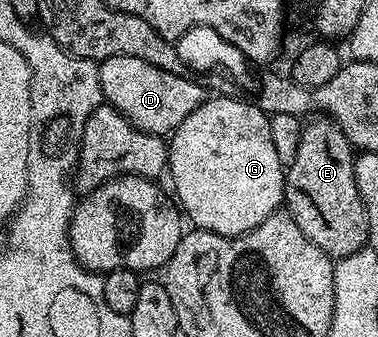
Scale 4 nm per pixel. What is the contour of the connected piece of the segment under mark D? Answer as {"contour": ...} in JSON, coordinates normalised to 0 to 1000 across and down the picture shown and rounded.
{"contour":[[[304,163],[265,184],[262,246],[270,291],[296,323],[325,338],[360,383],[384,395],[452,401],[548,294],[545,267],[529,264],[505,234],[474,234],[452,211],[421,211],[378,175],[347,175],[347,163]]]}

